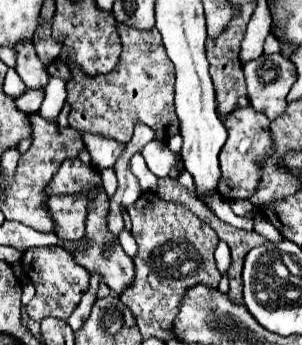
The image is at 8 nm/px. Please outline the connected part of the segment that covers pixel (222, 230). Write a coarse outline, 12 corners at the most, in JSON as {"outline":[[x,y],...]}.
{"outline":[[220,219],[210,225],[232,251],[230,297],[242,301],[242,263],[252,247],[266,243],[256,231]]}

